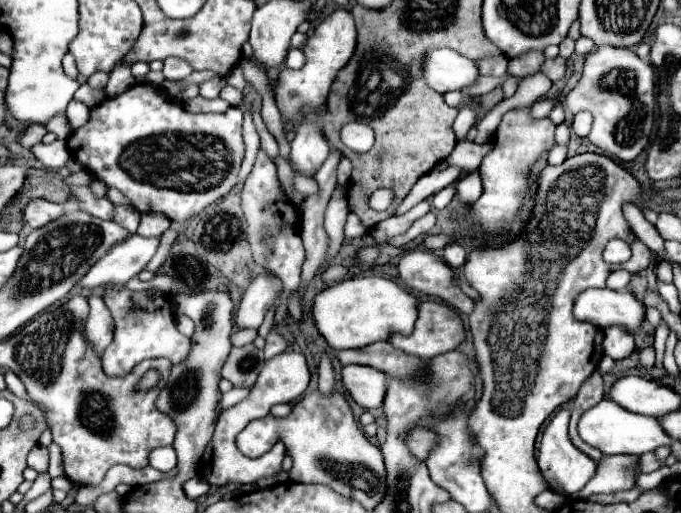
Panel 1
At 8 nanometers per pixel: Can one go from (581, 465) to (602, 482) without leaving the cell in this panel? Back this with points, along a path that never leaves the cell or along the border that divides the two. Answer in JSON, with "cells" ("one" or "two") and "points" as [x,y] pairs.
{"cells":"two","points":[[577,496],[587,486],[587,483],[595,476],[596,473]]}

